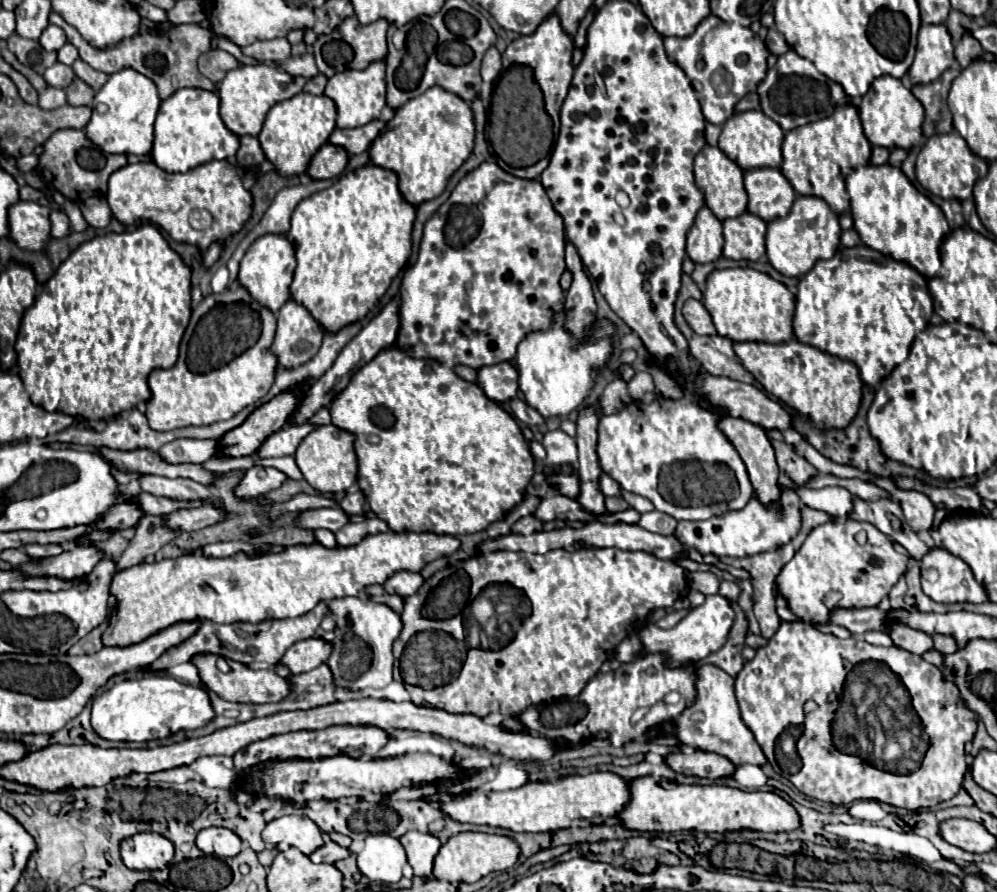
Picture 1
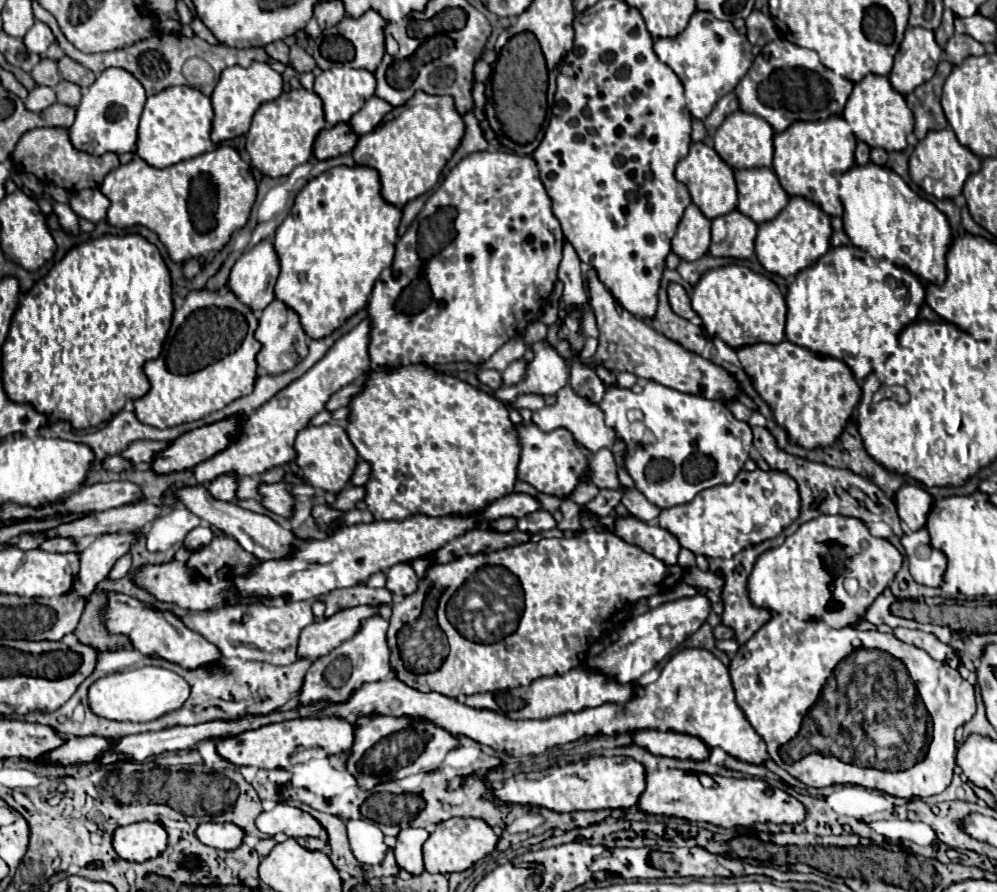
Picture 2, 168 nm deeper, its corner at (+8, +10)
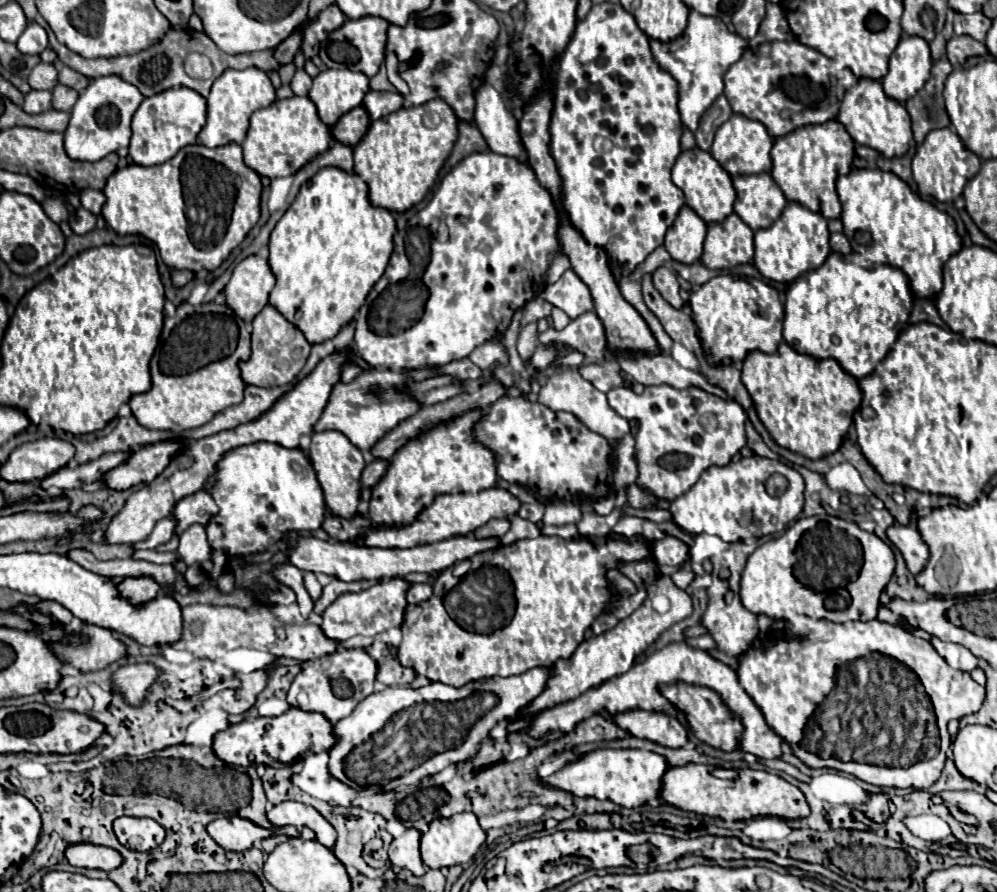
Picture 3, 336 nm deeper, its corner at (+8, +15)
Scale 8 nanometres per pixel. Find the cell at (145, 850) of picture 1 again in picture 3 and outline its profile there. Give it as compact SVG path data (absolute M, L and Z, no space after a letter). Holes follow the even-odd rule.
M122 816L114 820L114 834L122 846L134 852L148 852L162 844L166 832L152 818Z

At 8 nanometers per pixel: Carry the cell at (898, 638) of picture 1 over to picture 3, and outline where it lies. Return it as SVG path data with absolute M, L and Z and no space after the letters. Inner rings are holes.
M932 636L930 644L932 644L934 650L936 650L942 658L946 658L946 662L948 662L952 668L956 668L956 670L970 672L970 670L974 670L974 668L978 666L978 662L976 662L976 658L972 656L972 652L968 652L968 650L966 650L964 646L960 646L960 644L942 642L942 640L936 638L936 636Z

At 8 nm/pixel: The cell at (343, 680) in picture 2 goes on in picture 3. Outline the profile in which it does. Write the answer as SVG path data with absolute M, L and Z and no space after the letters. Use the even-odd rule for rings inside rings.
M358 646L348 650L336 650L328 656L308 662L306 668L302 668L302 672L294 678L288 690L288 702L290 706L296 706L300 710L322 712L334 724L346 718L356 708L358 702L362 702L368 694L372 694L376 672L378 662L370 658L366 648Z

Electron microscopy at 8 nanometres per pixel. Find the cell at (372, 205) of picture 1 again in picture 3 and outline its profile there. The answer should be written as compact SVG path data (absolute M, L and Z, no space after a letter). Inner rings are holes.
M322 168L312 180L302 184L296 200L272 230L268 262L276 276L276 286L270 292L270 304L298 326L310 344L336 336L338 330L354 318L372 286L384 274L394 248L394 232L394 214L370 204L368 184L362 176L354 172L348 174L342 168Z

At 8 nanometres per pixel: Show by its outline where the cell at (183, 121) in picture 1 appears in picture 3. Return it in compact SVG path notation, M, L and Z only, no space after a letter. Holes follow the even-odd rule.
M170 88L156 96L144 98L140 108L132 118L132 140L130 140L130 158L140 166L164 164L184 146L190 146L198 140L200 130L206 124L206 98L192 88Z

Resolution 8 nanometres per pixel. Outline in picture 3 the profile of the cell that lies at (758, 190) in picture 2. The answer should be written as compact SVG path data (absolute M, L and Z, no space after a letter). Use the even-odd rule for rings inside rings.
M768 172L734 176L734 188L738 192L734 212L752 230L768 228L786 206L784 192Z

